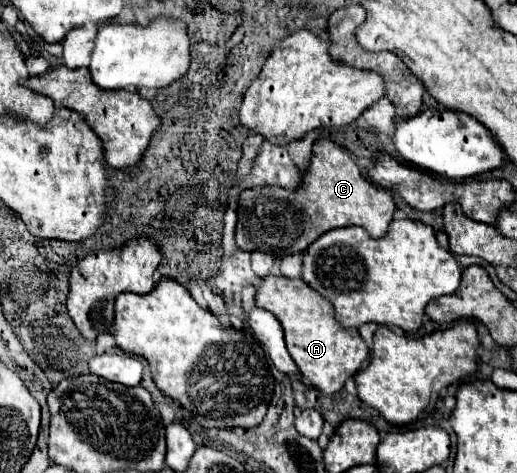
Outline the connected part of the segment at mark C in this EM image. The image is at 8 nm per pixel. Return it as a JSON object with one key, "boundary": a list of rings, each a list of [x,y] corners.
{"boundary":[[[321,138],[313,144],[307,174],[297,188],[265,186],[247,188],[239,194],[235,242],[241,250],[249,252],[261,250],[271,256],[301,254],[321,234],[333,228],[361,226],[371,238],[381,238],[393,220],[393,212],[395,202],[391,194],[363,178],[359,166],[345,148]]]}

